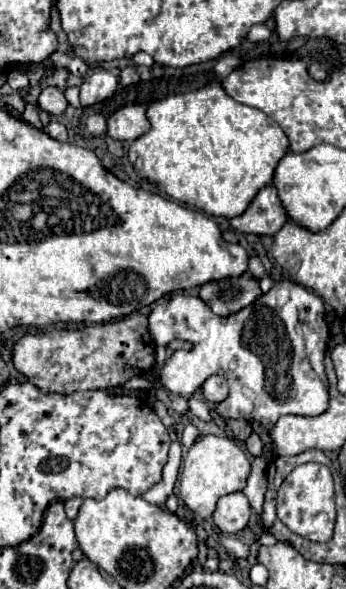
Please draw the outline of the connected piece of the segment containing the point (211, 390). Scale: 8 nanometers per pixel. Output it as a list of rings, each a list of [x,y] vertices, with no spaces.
[[[214,375],[214,377],[208,377],[202,385],[202,395],[208,403],[220,403],[228,397],[228,383],[224,377],[220,375]]]

